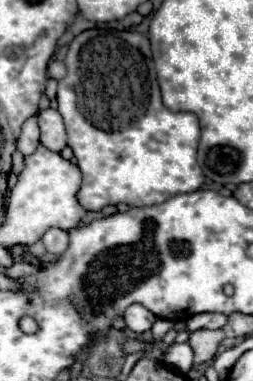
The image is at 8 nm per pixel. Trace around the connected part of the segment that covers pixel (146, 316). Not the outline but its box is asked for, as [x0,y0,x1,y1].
[123,304,157,332]

